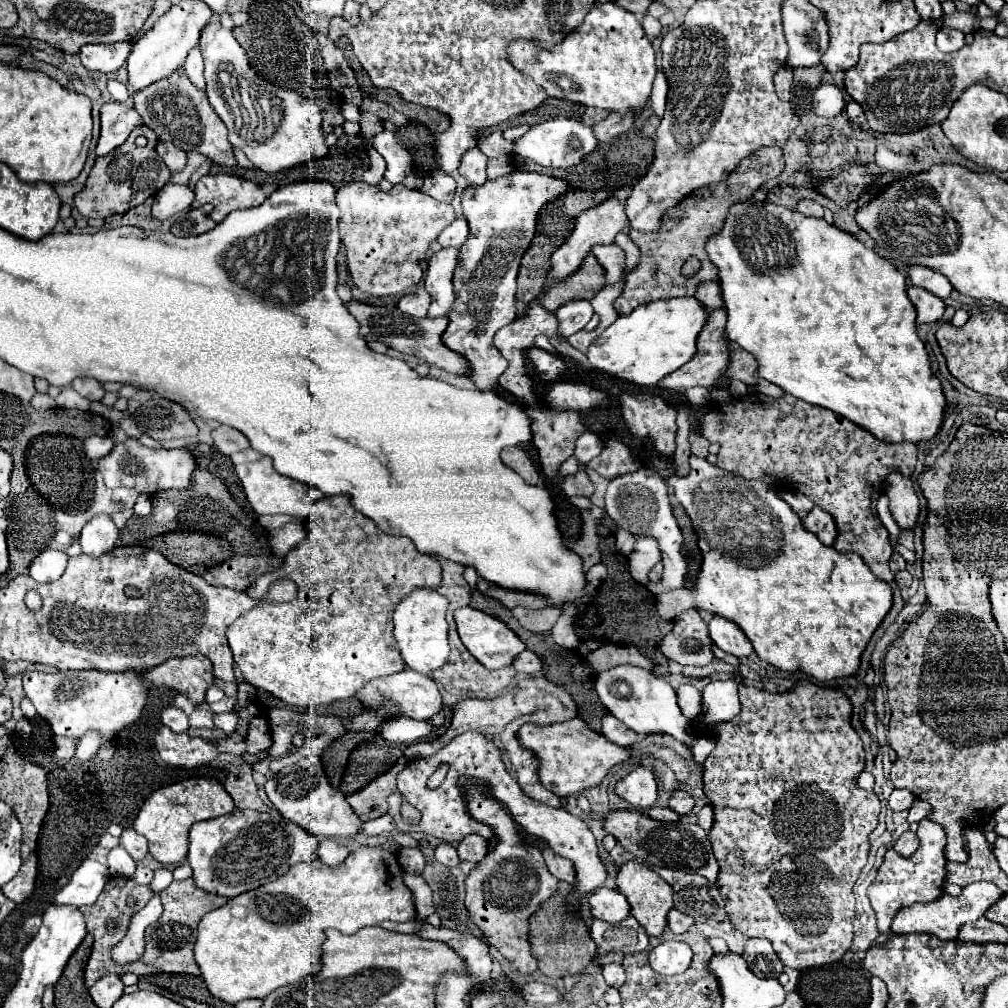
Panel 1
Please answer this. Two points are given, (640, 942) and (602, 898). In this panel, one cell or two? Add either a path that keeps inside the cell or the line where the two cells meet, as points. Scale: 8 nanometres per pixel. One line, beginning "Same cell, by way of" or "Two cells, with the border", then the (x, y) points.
Two cells, with the border (594, 919), (600, 919), (601, 921), (606, 921), (607, 923), (615, 924), (624, 921), (627, 917), (630, 916)

